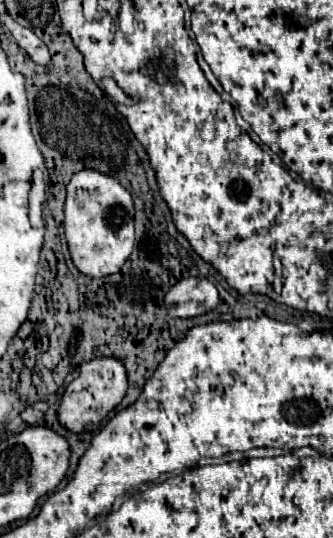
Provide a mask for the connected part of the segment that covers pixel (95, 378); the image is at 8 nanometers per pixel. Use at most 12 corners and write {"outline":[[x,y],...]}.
{"outline":[[116,358],[80,366],[58,420],[94,432],[128,390]]}

